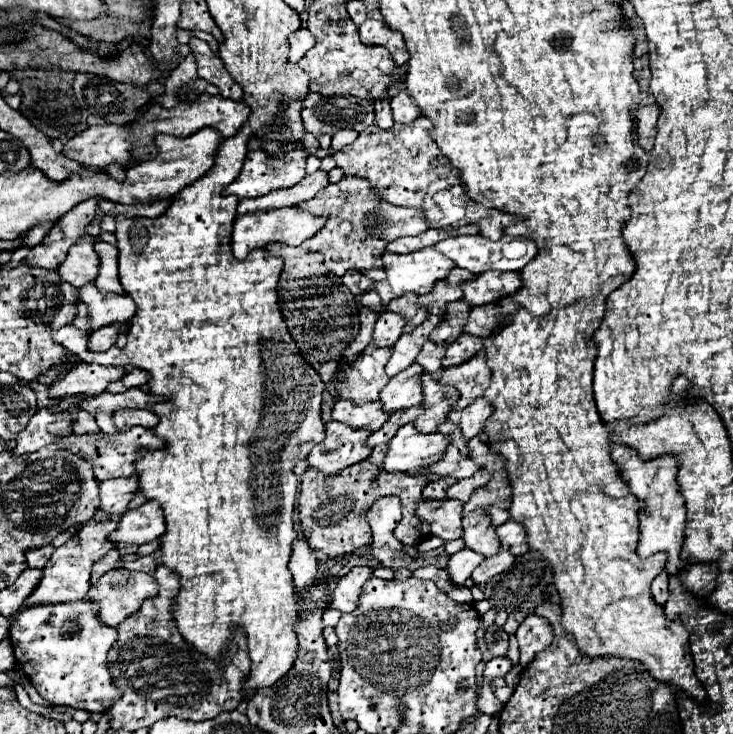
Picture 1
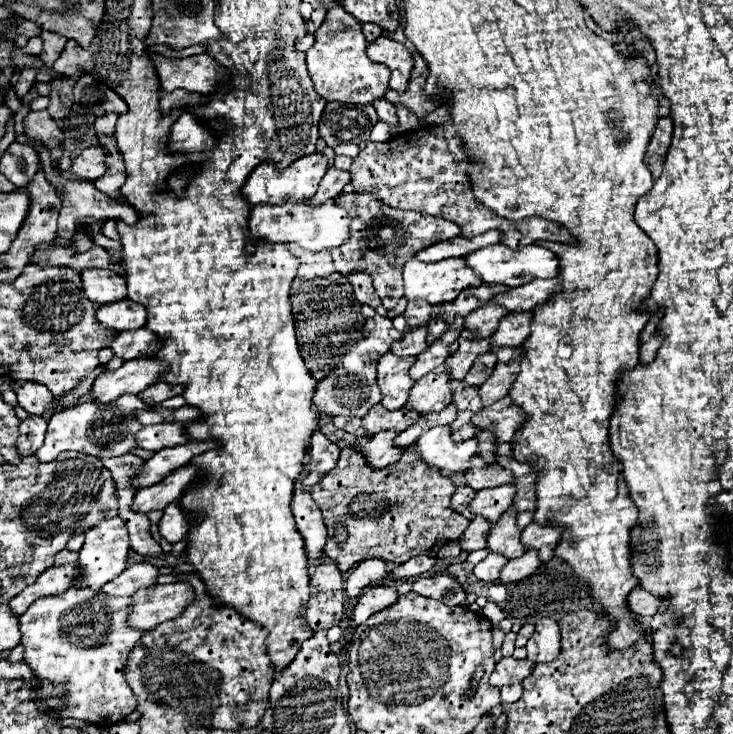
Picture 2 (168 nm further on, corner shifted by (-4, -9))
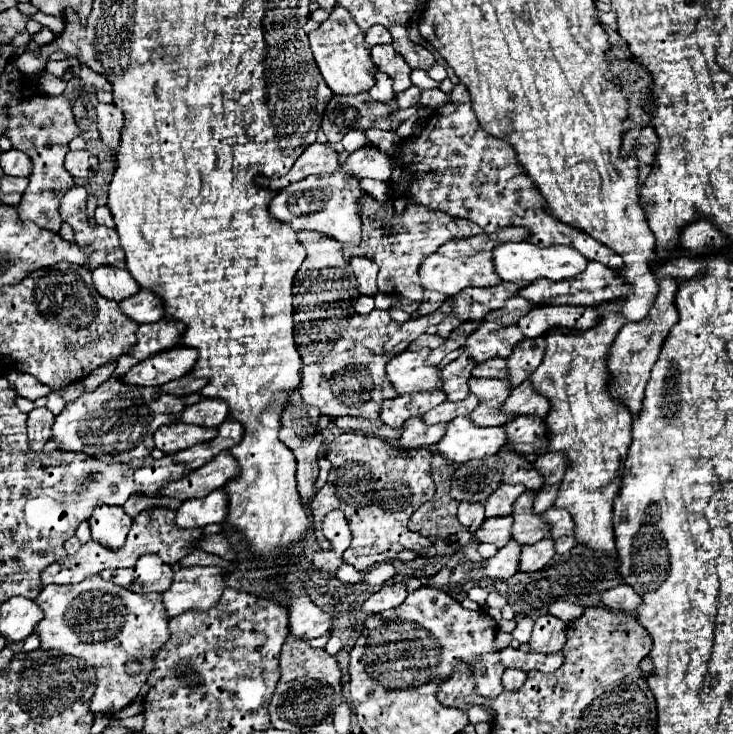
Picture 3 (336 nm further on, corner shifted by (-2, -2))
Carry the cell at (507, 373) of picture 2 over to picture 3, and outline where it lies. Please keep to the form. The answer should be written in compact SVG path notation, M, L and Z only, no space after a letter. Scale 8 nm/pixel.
M545 337L525 339L513 349L513 355L507 359L509 365L509 381L517 387L521 385L541 363L545 355Z

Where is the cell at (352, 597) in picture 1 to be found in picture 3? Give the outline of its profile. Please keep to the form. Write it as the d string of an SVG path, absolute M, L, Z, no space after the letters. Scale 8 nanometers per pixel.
M391 583L391 585L383 585L377 593L373 593L365 603L363 603L363 611L367 615L373 613L381 613L387 609L393 609L397 605L401 605L407 597L407 587L405 583Z

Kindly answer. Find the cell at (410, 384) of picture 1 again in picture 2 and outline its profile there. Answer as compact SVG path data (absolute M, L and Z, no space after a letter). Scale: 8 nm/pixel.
M445 364L419 378L415 386L409 390L407 408L415 410L417 414L443 410L451 402L451 392L447 392L447 380L449 376Z

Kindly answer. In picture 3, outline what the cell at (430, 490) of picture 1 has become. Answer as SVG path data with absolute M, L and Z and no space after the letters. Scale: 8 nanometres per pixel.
M463 501L459 505L459 523L467 527L467 531L473 535L481 523L485 521L485 509L479 505L469 505L467 501Z

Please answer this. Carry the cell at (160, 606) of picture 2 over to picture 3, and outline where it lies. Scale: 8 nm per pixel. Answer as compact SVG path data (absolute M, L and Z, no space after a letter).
M181 567L175 573L171 589L163 593L163 605L169 617L215 607L223 595L227 573L221 567Z

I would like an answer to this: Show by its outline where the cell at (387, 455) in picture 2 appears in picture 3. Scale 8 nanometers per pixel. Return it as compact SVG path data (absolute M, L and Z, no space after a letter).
M411 417L403 425L403 435L399 439L399 445L403 449L421 449L431 447L439 443L439 439L445 435L445 423L427 425L421 417Z

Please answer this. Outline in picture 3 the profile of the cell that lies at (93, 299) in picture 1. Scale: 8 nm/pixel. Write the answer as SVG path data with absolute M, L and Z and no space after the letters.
M141 289L137 295L121 301L119 307L127 317L137 321L139 325L141 323L157 323L165 317L163 301L157 295L153 295L153 291L149 293L149 289Z

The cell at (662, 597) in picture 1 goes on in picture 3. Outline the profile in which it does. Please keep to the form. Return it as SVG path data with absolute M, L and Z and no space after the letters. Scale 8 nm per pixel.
M617 585L601 595L601 603L611 611L635 611L641 605L641 597L629 585Z

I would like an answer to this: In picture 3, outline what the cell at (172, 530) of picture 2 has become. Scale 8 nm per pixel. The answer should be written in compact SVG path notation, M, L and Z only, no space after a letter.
M217 489L201 499L189 499L183 501L183 505L177 509L177 527L193 529L193 527L205 527L211 523L223 523L227 519L227 507L229 497L225 489Z

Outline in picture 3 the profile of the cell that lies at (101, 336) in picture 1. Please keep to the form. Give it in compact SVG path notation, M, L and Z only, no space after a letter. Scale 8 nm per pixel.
M161 319L157 323L139 325L137 331L137 345L133 347L133 357L143 361L147 357L153 357L153 353L161 353L167 349L175 349L181 345L181 337L185 333L185 325L175 319Z

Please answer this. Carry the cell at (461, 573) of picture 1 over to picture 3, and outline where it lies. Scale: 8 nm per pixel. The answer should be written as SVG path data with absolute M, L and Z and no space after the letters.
M511 541L499 553L485 563L485 573L493 581L505 581L513 577L519 571L519 555L521 555L521 545L517 541Z

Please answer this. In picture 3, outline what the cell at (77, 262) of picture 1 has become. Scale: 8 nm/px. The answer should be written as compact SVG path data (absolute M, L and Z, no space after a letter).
M97 267L93 271L93 281L97 285L97 291L105 299L113 301L123 301L141 289L133 279L133 275L129 275L125 269L121 271L113 267Z

